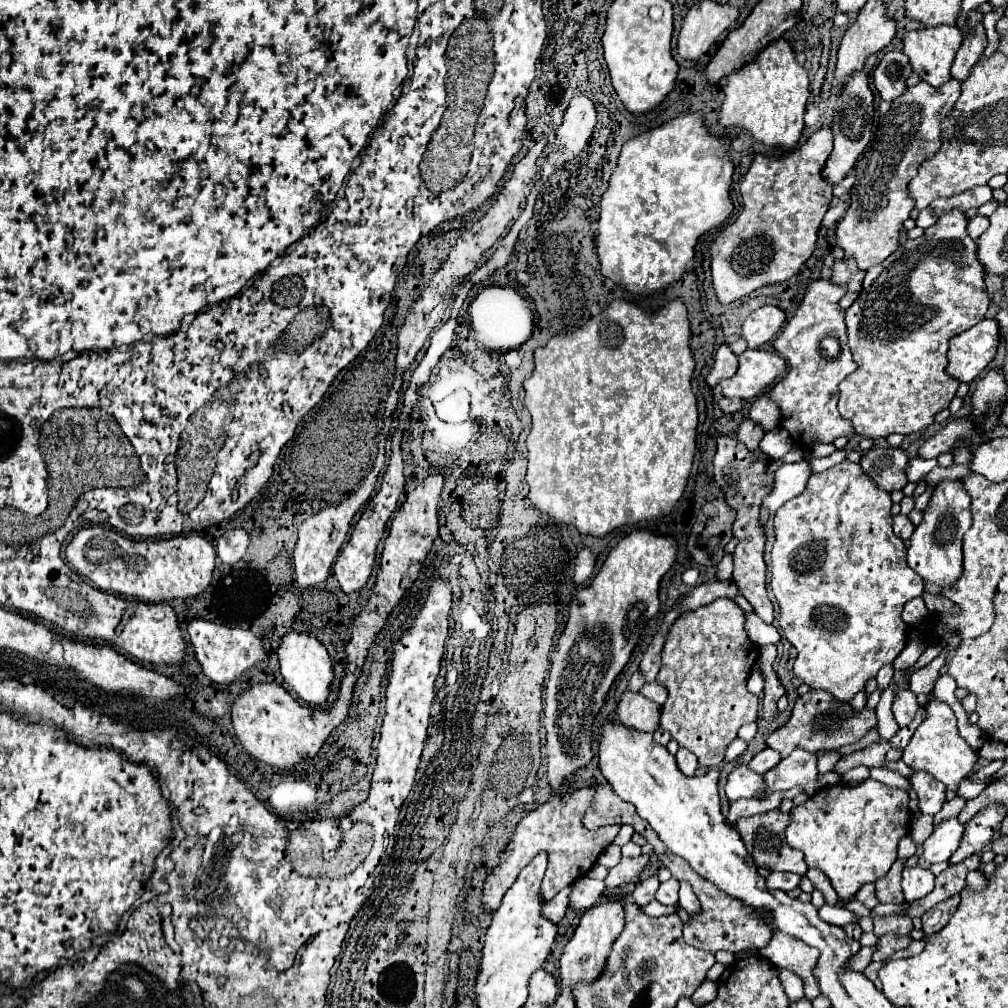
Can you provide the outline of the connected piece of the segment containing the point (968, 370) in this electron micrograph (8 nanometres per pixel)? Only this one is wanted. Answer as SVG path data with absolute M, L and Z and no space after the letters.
M996 320L978 322L970 330L950 340L946 372L960 382L972 382L994 358L998 342L1000 342L998 322Z

